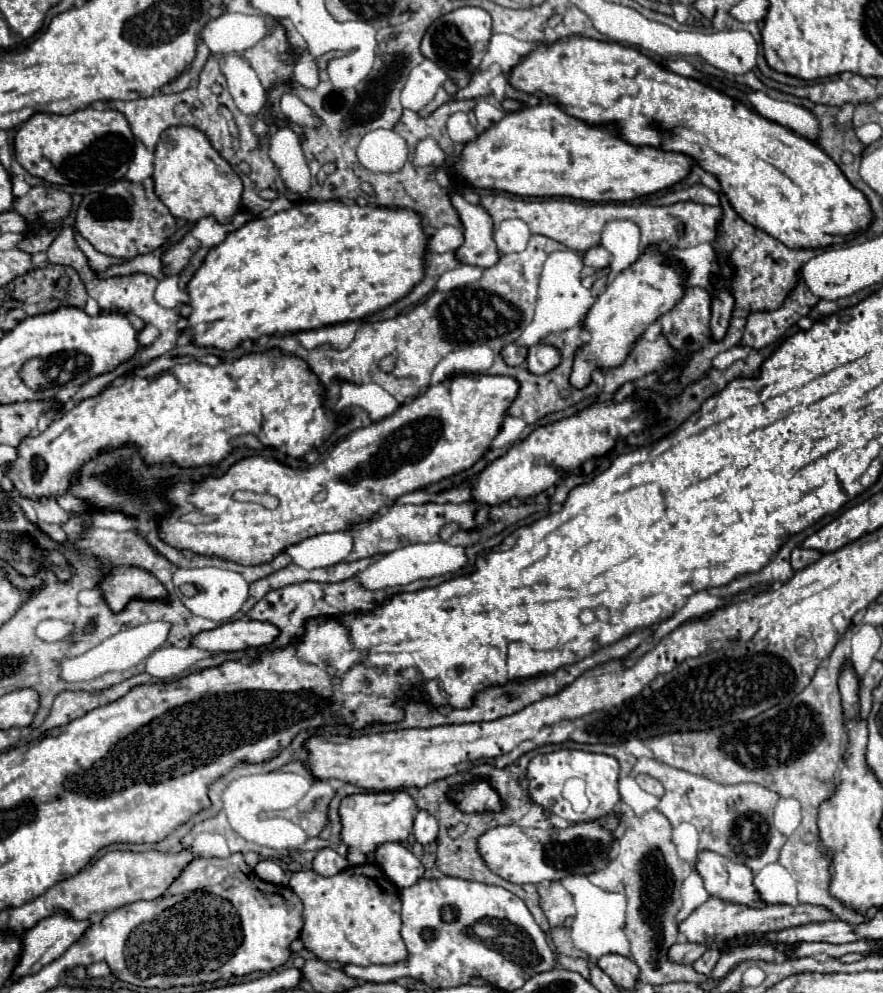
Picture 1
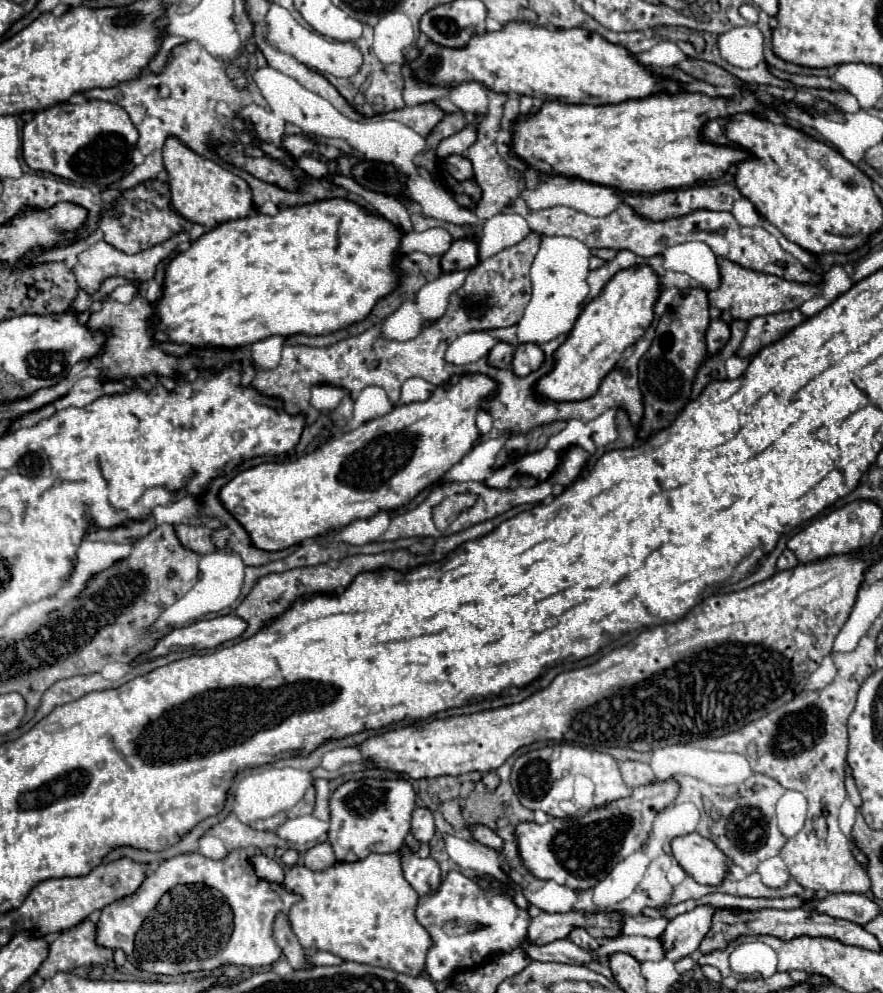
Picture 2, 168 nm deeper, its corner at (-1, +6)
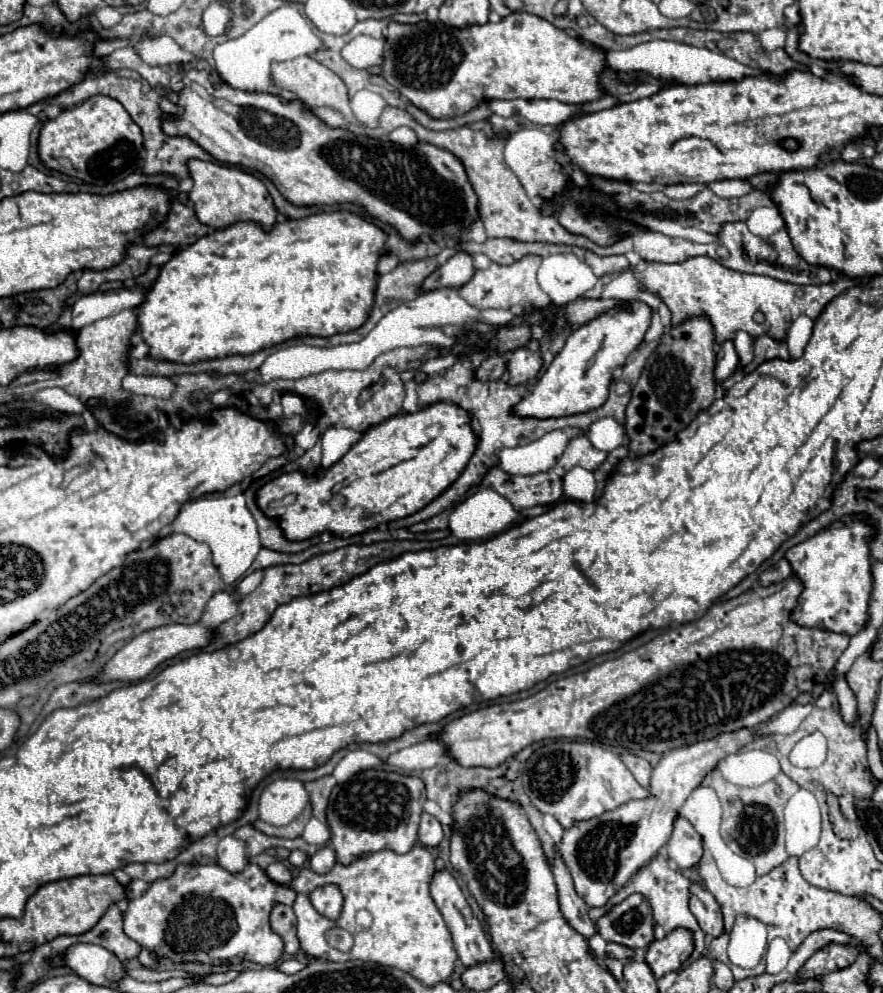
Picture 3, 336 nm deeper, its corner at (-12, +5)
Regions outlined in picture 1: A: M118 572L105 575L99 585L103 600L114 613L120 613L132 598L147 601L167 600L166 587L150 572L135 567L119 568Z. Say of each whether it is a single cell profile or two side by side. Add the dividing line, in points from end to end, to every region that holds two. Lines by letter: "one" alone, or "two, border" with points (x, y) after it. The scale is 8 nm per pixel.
A: one

